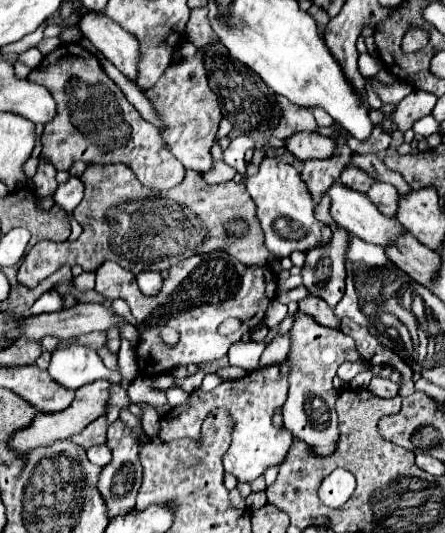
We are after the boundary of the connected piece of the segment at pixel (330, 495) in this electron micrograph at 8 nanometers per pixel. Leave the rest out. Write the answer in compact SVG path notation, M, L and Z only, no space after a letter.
M334 469L328 477L324 477L324 481L318 487L318 499L326 505L326 507L340 507L348 501L348 497L352 495L356 487L354 477L344 471L344 469Z

